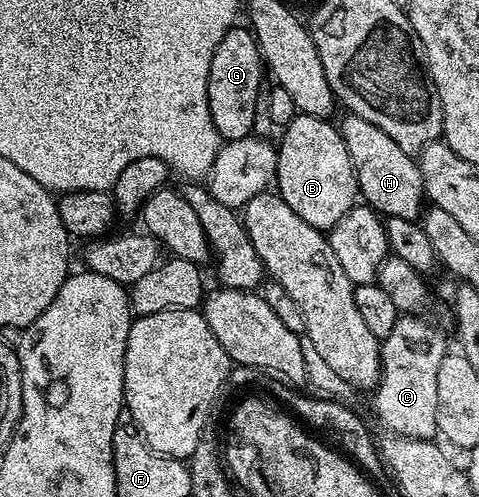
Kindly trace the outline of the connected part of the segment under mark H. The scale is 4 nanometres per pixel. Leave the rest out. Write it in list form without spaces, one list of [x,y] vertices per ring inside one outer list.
[[[350,114],[344,117],[343,121],[338,121],[337,127],[353,162],[359,195],[367,207],[374,208],[383,218],[392,216],[419,220],[425,211],[425,193],[418,163],[403,152],[401,146],[397,146],[397,142],[385,134],[385,130],[377,130],[373,122],[365,122],[365,118]]]

